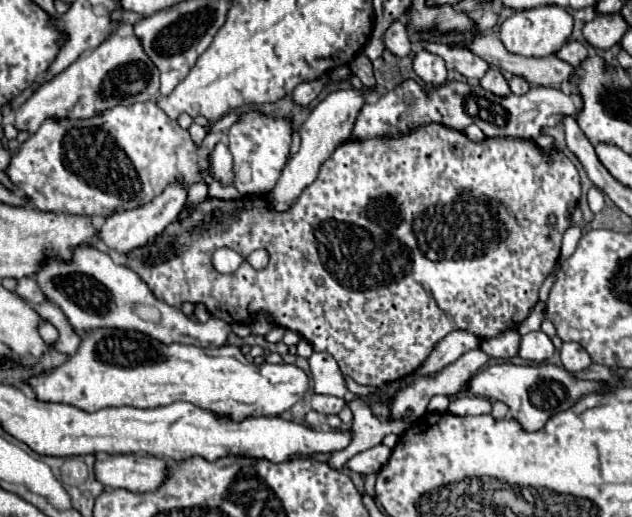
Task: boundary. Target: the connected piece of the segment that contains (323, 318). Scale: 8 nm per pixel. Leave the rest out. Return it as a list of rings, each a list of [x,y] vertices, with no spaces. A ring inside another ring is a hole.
[[[423,124],[415,128],[411,134],[403,134],[399,138],[381,136],[381,138],[367,138],[367,140],[347,140],[341,146],[335,148],[335,152],[321,164],[319,174],[313,184],[309,184],[297,202],[285,210],[277,212],[269,204],[269,196],[257,198],[253,196],[241,196],[235,200],[221,200],[207,196],[197,206],[189,208],[189,216],[175,218],[149,246],[139,246],[137,250],[131,250],[125,256],[125,266],[129,266],[155,294],[155,298],[181,308],[185,302],[191,304],[205,304],[209,314],[215,318],[225,320],[227,324],[253,324],[257,314],[269,314],[271,320],[277,326],[283,326],[287,330],[293,330],[305,338],[315,352],[329,352],[343,374],[349,374],[357,384],[367,386],[379,386],[383,382],[399,380],[411,372],[415,372],[425,358],[433,352],[435,344],[445,338],[453,330],[467,330],[477,334],[479,338],[491,338],[503,330],[517,328],[529,314],[529,310],[537,304],[537,294],[545,278],[551,274],[559,250],[561,250],[561,236],[565,228],[561,228],[561,220],[569,220],[569,200],[571,206],[577,204],[581,196],[581,184],[579,174],[573,162],[557,152],[553,156],[553,162],[549,162],[537,144],[529,140],[517,140],[517,138],[485,138],[483,142],[471,142],[463,132],[451,130],[441,124]],[[549,216],[555,216],[555,224],[549,222]],[[227,246],[247,258],[257,248],[265,248],[269,252],[269,264],[263,270],[255,270],[247,260],[229,276],[219,274],[213,264],[211,256],[217,248]]]

